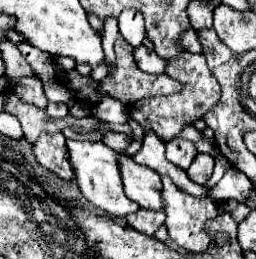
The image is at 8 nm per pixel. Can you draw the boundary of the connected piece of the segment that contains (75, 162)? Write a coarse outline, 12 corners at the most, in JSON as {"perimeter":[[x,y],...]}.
{"perimeter":[[67,140],[81,194],[113,218],[139,210],[123,194],[119,154]]}

